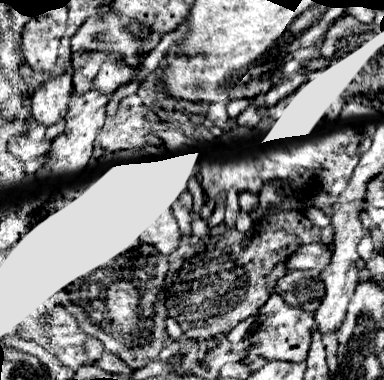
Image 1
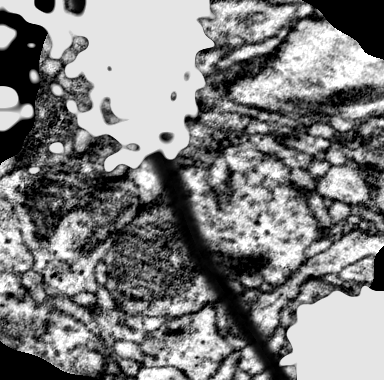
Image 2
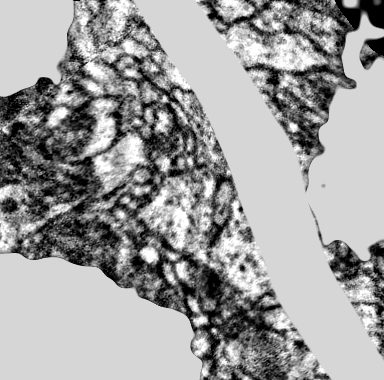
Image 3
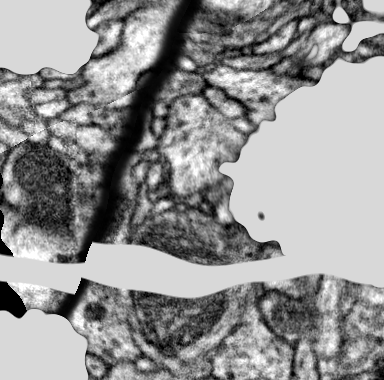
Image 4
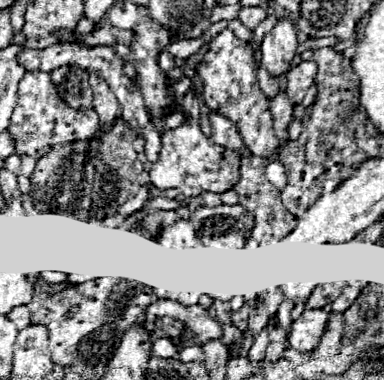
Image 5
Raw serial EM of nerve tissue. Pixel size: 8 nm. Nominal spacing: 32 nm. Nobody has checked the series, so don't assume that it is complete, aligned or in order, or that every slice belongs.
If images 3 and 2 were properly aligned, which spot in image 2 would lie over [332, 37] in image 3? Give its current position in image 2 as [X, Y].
[233, 21]

